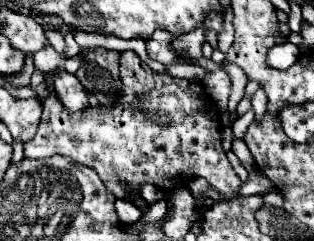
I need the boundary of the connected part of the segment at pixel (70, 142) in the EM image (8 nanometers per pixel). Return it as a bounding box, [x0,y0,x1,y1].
[25,50,241,200]

